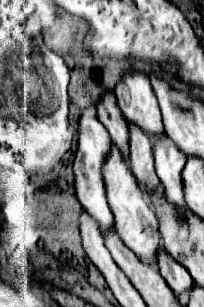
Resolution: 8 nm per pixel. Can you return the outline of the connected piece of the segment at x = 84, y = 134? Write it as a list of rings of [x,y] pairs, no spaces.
[[[87,106],[81,116],[79,116],[79,126],[77,126],[79,138],[77,138],[77,152],[75,152],[75,160],[73,160],[73,176],[75,176],[75,196],[77,200],[85,206],[85,210],[99,222],[101,232],[113,228],[115,220],[113,214],[109,210],[107,198],[105,198],[105,186],[103,186],[103,176],[101,176],[101,166],[105,162],[105,156],[109,152],[109,144],[111,138],[105,130],[105,126],[99,122],[97,118],[97,110],[95,106]]]

